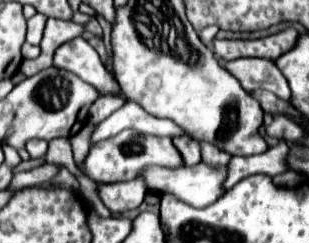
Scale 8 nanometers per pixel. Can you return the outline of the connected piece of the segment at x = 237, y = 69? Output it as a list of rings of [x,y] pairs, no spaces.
[[[237,58],[237,60],[227,62],[225,68],[241,82],[241,86],[247,92],[263,88],[263,90],[269,90],[283,100],[289,100],[289,96],[291,96],[291,90],[289,90],[289,84],[287,84],[285,76],[277,68],[277,64],[271,62],[271,60],[265,60],[265,58]]]

